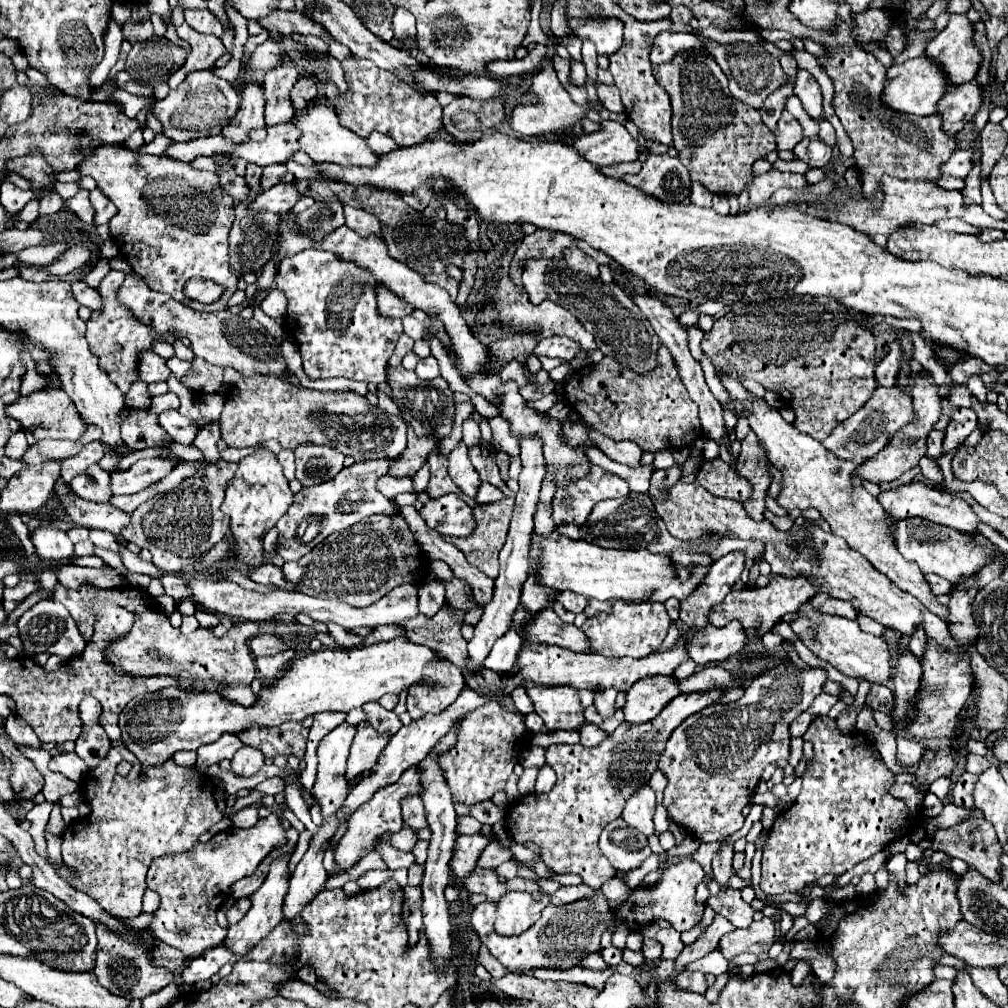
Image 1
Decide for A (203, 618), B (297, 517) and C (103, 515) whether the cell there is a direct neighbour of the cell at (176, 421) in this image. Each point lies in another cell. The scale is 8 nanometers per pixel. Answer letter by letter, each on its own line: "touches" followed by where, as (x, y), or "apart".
A: apart
B: apart
C: apart

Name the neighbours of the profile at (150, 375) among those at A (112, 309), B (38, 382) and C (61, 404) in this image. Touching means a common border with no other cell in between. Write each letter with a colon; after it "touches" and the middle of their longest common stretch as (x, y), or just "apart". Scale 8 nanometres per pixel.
A: touches (137, 363)
B: apart
C: apart

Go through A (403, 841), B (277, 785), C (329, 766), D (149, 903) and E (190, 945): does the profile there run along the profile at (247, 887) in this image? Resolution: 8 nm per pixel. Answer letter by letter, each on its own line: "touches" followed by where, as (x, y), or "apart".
A: apart
B: apart
C: apart
D: apart
E: touches (240, 878)

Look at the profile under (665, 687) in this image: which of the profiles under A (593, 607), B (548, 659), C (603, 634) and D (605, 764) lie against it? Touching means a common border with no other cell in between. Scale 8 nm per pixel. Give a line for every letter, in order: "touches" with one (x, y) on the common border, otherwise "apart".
A: apart
B: touches (647, 677)
C: apart
D: touches (653, 717)

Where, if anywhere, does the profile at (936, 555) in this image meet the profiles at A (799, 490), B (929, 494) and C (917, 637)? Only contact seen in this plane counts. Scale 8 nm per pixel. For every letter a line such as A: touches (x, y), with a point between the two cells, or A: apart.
A: touches (901, 553)
B: touches (938, 523)
C: apart

